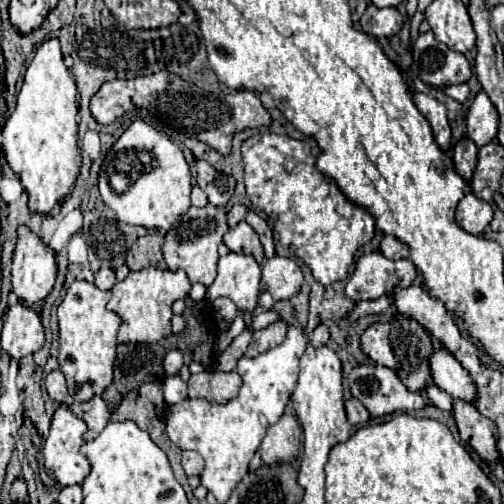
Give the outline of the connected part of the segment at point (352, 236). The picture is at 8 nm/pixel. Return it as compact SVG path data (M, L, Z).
M275 132L255 134L241 146L247 196L253 206L273 218L279 242L311 268L317 282L327 286L347 278L355 252L373 238L375 226L371 214L353 206L337 184L315 168L319 152L313 138L297 140Z

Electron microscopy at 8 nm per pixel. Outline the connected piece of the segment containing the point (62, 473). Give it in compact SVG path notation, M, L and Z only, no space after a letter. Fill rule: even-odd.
M59 406L53 414L53 420L51 420L51 432L45 440L45 446L43 446L43 458L45 458L45 470L47 474L59 482L61 486L69 486L69 484L83 484L83 480L87 478L89 470L91 470L91 464L89 460L79 452L81 444L83 444L83 434L85 434L87 426L83 420L75 418L71 414L71 410L67 406Z

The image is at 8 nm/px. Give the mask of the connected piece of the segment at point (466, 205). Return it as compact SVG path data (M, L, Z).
M467 194L457 206L455 220L465 232L481 236L493 220L493 208L489 202L479 200L473 194Z

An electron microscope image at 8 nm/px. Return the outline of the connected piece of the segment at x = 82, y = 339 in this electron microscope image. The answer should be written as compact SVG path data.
M77 280L67 288L63 302L57 308L59 318L59 366L65 374L69 394L77 402L87 402L93 396L101 396L113 380L117 328L121 318L115 312L107 312L111 292L101 292L95 284Z

